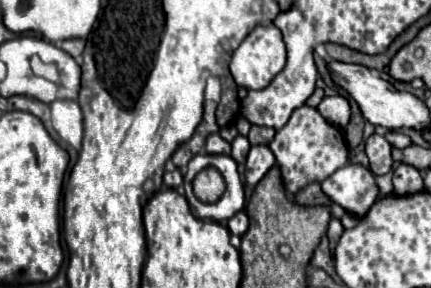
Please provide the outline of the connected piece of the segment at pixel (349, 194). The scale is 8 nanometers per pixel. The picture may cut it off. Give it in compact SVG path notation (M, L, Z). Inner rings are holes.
M346 165L322 181L324 193L350 213L364 217L378 199L378 185L372 183L370 169L362 165Z

